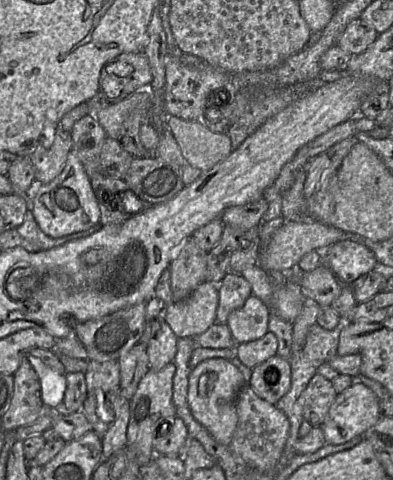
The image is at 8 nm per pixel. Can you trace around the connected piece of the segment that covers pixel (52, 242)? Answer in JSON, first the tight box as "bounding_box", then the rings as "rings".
{"bounding_box":[16,206,102,250],"rings":[[[29,206],[25,214],[24,222],[16,229],[25,241],[35,246],[39,246],[40,250],[47,250],[50,248],[61,246],[72,240],[77,240],[79,238],[90,236],[91,234],[97,232],[101,227],[102,226],[97,223],[95,226],[82,232],[70,234],[61,238],[51,238],[43,233],[38,227]]]}

